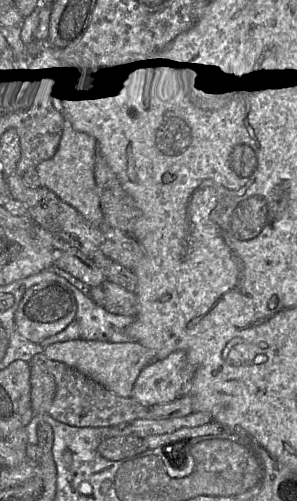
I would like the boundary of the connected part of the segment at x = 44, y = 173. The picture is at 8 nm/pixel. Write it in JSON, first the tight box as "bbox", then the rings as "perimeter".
{"bbox":[35,123,103,227],"perimeter":[[[63,123],[62,136],[55,155],[35,168],[43,187],[53,192],[61,201],[74,208],[88,223],[98,227],[103,222],[99,196],[94,178],[97,141],[94,137],[76,131]]]}

